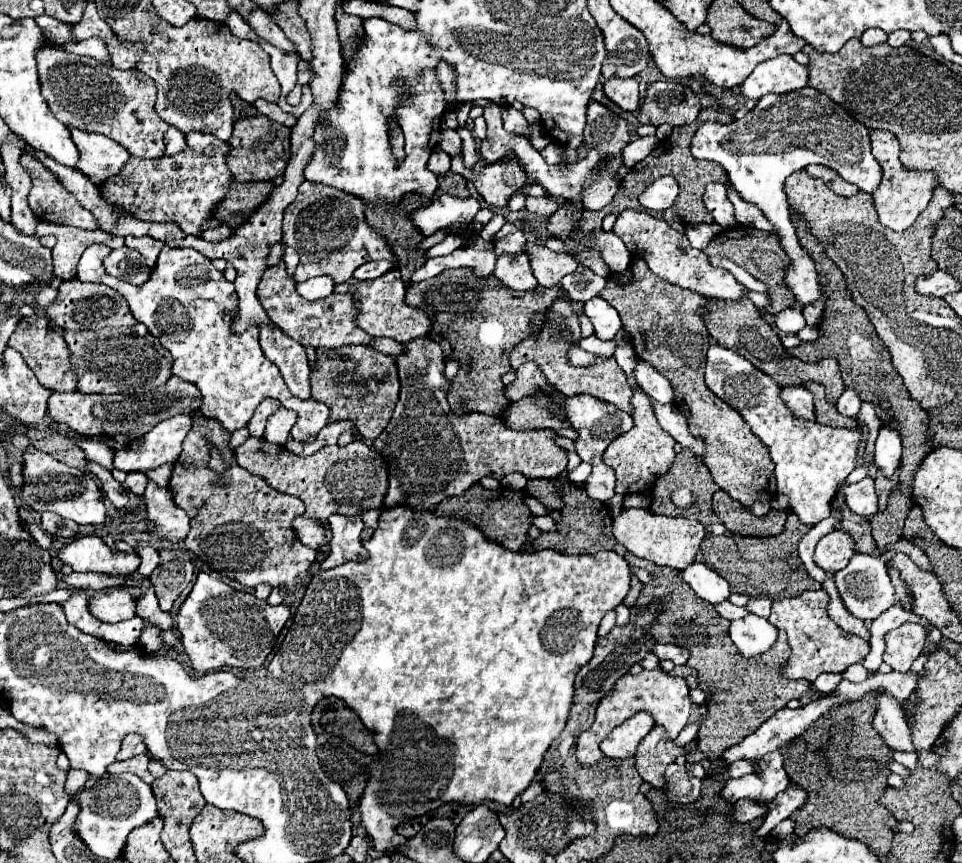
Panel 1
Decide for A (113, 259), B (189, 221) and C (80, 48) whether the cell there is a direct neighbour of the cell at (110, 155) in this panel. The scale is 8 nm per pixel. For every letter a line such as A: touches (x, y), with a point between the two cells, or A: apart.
A: apart
B: touches (115, 174)
C: apart

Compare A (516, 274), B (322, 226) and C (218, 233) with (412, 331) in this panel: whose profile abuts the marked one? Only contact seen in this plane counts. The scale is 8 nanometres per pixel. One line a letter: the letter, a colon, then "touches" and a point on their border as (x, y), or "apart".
A: apart
B: touches (344, 281)
C: apart

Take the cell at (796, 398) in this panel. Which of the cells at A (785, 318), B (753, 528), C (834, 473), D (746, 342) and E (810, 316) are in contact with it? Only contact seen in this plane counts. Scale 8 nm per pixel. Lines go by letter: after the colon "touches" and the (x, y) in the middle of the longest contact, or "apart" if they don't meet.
A: apart
B: apart
C: touches (790, 409)
D: touches (791, 384)
E: apart

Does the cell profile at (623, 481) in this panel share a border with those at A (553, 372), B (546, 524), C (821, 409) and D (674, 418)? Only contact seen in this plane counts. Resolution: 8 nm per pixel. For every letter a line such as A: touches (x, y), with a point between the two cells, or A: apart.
A: touches (631, 402)
B: apart
C: apart
D: touches (658, 421)

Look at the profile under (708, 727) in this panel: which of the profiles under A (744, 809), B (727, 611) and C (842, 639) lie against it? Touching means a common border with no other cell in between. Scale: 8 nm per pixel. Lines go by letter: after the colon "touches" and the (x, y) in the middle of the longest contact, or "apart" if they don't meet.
A: apart
B: touches (719, 614)
C: touches (787, 658)

